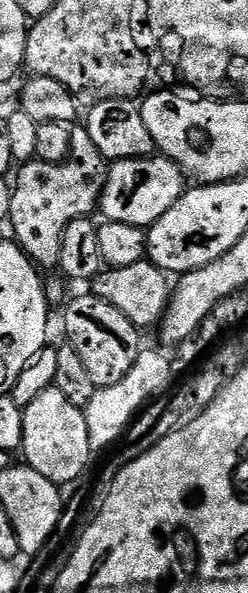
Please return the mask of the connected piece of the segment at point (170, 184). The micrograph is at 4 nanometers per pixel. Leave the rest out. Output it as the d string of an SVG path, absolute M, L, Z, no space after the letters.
M151 156L110 162L102 189L100 214L108 222L149 228L182 199L187 189L186 175L171 158Z

